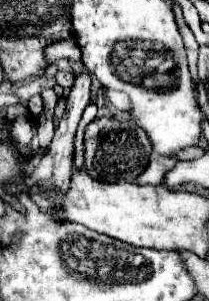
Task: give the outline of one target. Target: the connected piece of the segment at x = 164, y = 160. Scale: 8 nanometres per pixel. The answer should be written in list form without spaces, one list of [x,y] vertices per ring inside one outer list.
[[[152,157],[146,171],[142,175],[138,175],[134,179],[136,185],[160,185],[162,183],[162,177],[164,177],[164,171],[172,169],[176,163],[176,159],[170,159],[170,157]]]

